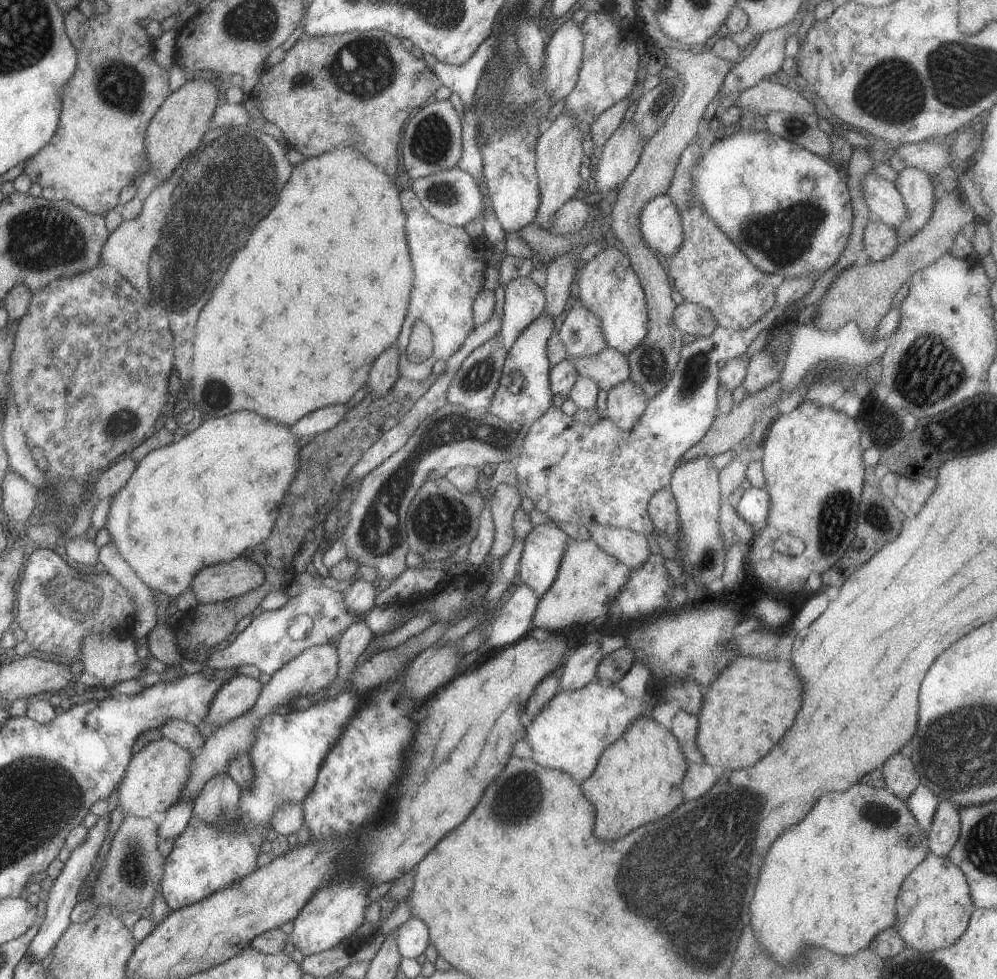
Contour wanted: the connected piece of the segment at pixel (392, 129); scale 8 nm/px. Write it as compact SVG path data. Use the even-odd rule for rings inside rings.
M382 30L352 31L320 37L303 34L286 52L286 58L280 64L259 76L251 100L258 101L264 119L276 125L288 141L288 147L298 150L302 156L312 158L330 152L336 146L352 146L364 154L368 152L368 158L374 164L378 164L388 176L394 176L398 170L398 148L406 118L410 118L410 112L423 106L442 86L440 78L423 58L416 58L400 39ZM344 54L352 58L352 66L344 62Z

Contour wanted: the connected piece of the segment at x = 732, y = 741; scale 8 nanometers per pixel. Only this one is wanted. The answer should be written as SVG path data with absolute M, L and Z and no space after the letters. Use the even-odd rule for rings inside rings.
M736 656L724 668L724 672L705 688L704 702L700 708L697 746L704 756L705 763L720 766L724 770L740 770L754 766L766 752L780 742L786 730L792 726L796 712L802 706L802 682L790 662L778 662L776 658Z

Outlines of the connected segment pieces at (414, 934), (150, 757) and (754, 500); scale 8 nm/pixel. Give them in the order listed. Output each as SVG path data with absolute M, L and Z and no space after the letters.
M418 918L404 922L397 929L396 942L402 958L417 959L429 946L428 926Z
M161 737L144 746L138 754L130 760L124 781L118 786L112 805L121 806L122 814L148 818L152 814L168 811L180 799L184 786L190 776L190 764L193 754L180 748L174 741Z
M752 486L745 490L738 502L738 508L736 508L739 516L746 520L755 531L764 530L769 511L770 496L765 487Z

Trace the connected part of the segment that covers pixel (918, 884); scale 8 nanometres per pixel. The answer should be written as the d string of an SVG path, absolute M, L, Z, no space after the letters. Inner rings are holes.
M929 852L904 880L896 902L897 918L895 930L904 943L914 950L940 950L956 944L960 936L968 929L970 916L974 911L970 888L962 870L947 857L940 857ZM904 892L916 894L916 902L910 900L910 906L901 899Z

